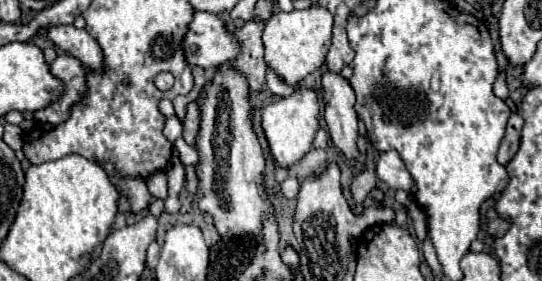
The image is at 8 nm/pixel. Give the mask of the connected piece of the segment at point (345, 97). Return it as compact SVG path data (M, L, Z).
M327 70L321 78L321 88L323 88L323 116L327 120L327 126L329 126L329 134L335 142L335 146L351 160L351 158L357 158L359 162L365 162L365 158L359 154L359 148L357 148L357 114L355 114L355 92L349 84L349 80L345 80L341 74L337 72L331 72Z

